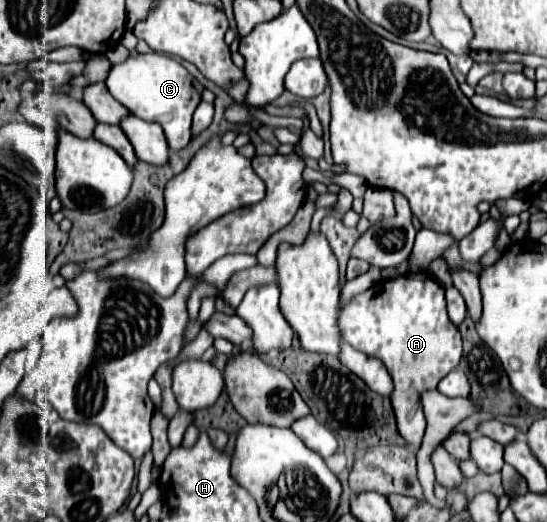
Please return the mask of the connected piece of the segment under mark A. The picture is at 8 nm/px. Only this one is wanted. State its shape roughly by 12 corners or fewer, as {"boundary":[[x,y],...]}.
{"boundary":[[428,273],[344,305],[344,341],[394,379],[400,435],[418,449],[420,395],[462,357]]}

